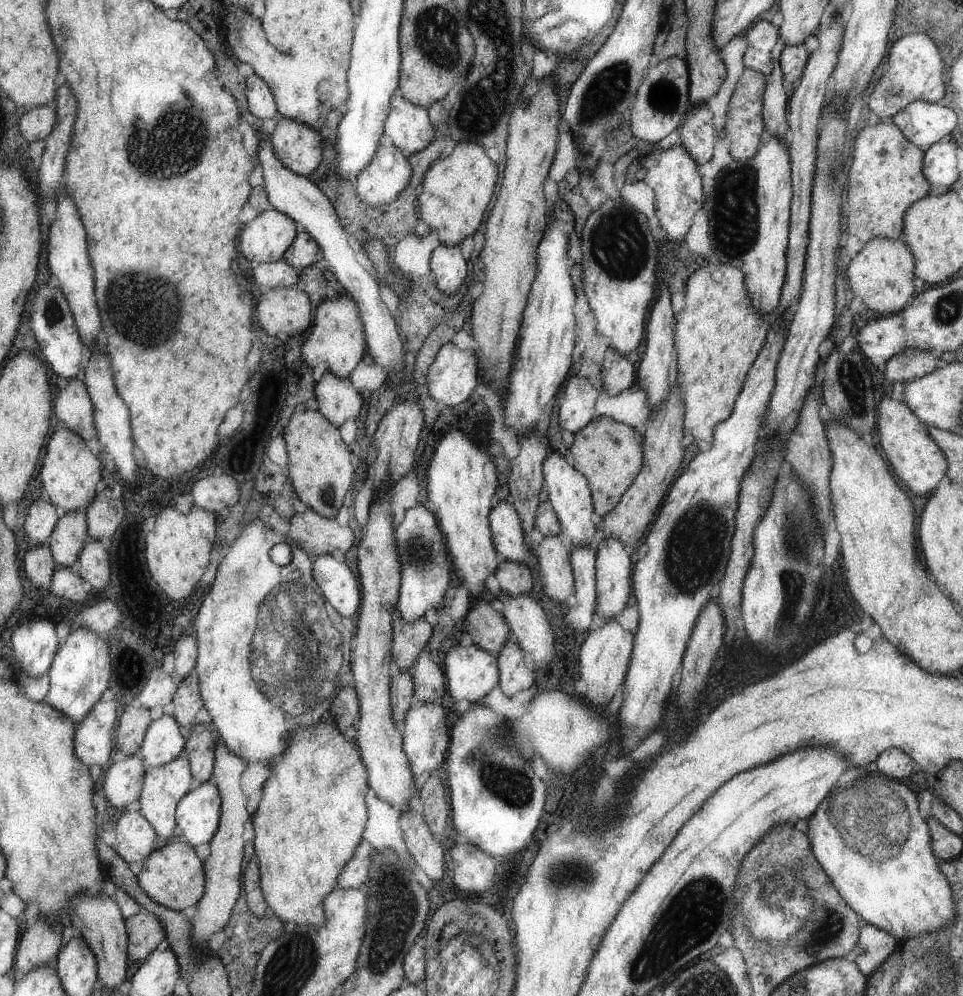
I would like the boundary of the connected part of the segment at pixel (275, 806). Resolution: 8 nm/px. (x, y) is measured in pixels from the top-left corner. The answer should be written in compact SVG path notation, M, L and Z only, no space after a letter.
M352 684L336 694L328 716L334 719L335 724L326 724L323 720L318 726L296 730L284 758L269 767L270 776L262 786L262 799L254 813L255 820L252 820L255 830L254 850L259 862L259 882L267 905L272 908L276 918L284 924L294 922L296 927L326 926L325 899L338 888L340 873L355 857L356 849L363 841L362 834L368 818L364 804L364 796L368 792L365 762L362 762L356 744L344 735L350 728L355 728L360 718L360 704Z

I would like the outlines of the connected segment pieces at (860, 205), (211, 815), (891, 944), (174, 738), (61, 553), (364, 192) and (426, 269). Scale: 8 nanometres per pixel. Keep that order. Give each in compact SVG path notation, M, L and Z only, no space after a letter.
M877 123L866 126L854 142L852 150L852 164L848 170L848 190L845 191L843 213L845 216L845 229L849 236L856 236L867 243L873 238L889 238L898 240L903 234L903 224L906 212L916 201L928 196L930 183L923 173L924 150L916 146L894 123Z
M214 782L200 783L196 790L191 790L179 802L179 808L176 809L176 822L179 823L179 839L192 843L192 846L198 846L210 842L216 830L218 830L221 815L221 798L218 788Z
M862 921L862 928L859 932L859 946L855 949L855 962L859 964L863 974L870 979L870 976L896 952L899 945L900 942L892 934Z
M171 715L153 720L146 729L140 752L149 767L167 765L186 749L186 736L179 721Z
M82 512L61 514L52 534L48 536L55 564L62 568L76 568L80 553L86 544L86 519Z
M380 144L372 162L354 179L354 188L364 204L382 206L400 196L411 176L408 156L394 145Z
M420 210L418 218L416 226L396 244L392 257L394 267L410 278L431 275L431 254L440 245L436 230L420 219Z

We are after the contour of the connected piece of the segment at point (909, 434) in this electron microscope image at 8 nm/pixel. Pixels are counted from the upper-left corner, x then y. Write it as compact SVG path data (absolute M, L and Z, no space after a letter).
M884 396L880 402L879 413L880 442L878 444L891 463L896 478L899 478L910 492L920 496L938 488L939 482L946 474L947 458L944 458L942 449L938 448L928 434L926 426L914 416L915 412L906 402Z

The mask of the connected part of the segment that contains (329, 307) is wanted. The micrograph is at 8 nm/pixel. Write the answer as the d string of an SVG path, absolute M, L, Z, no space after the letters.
M350 292L338 296L338 298L326 298L318 304L315 312L315 324L312 325L310 336L302 344L301 352L304 362L310 368L316 368L320 362L328 366L328 371L340 378L349 378L356 364L362 360L366 344L364 344L364 332L362 332L359 303L356 302Z

